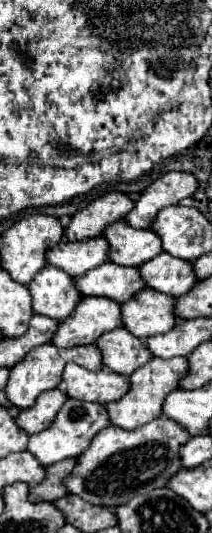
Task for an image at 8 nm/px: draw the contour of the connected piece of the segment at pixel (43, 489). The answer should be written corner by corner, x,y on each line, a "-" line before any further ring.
67,458
63,462
57,462
53,466
47,466
47,476
41,484
31,486
29,490
29,498
33,502
55,502
63,496
69,494
67,486
65,486
65,478
71,474
71,470
75,468
75,458

